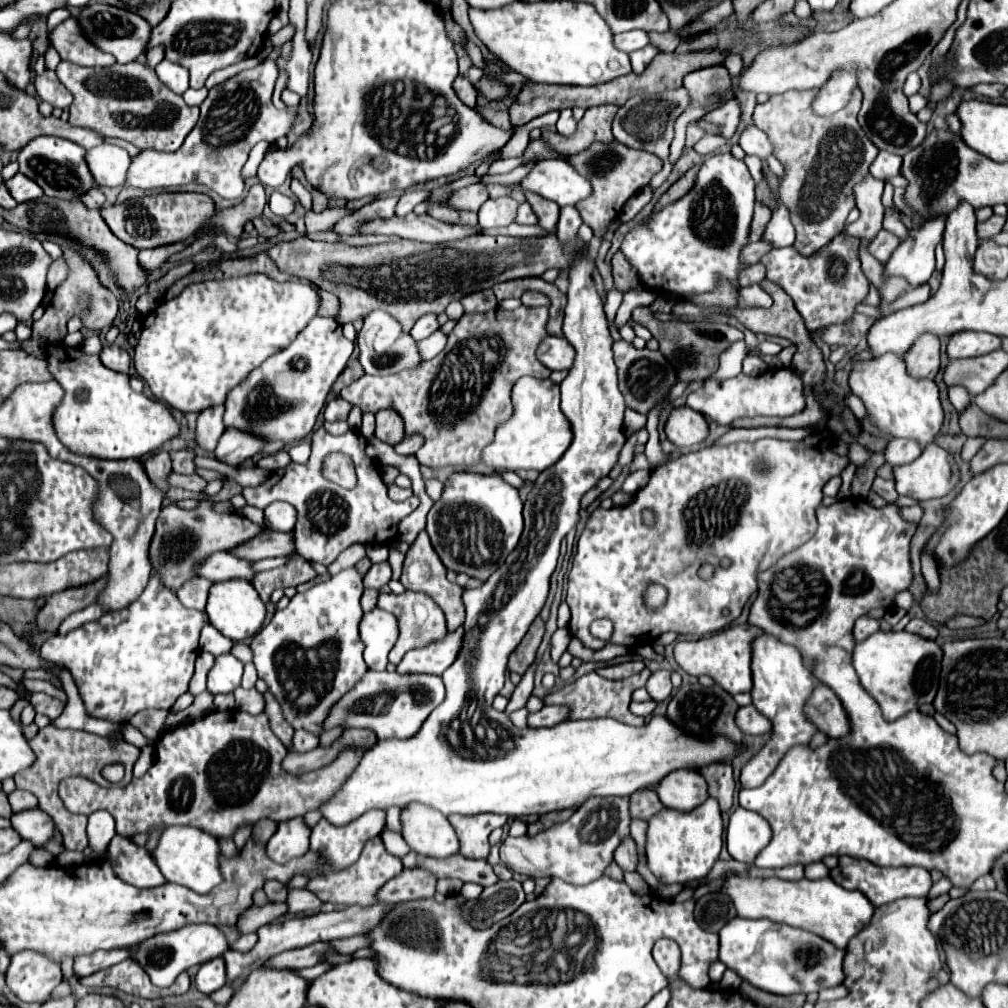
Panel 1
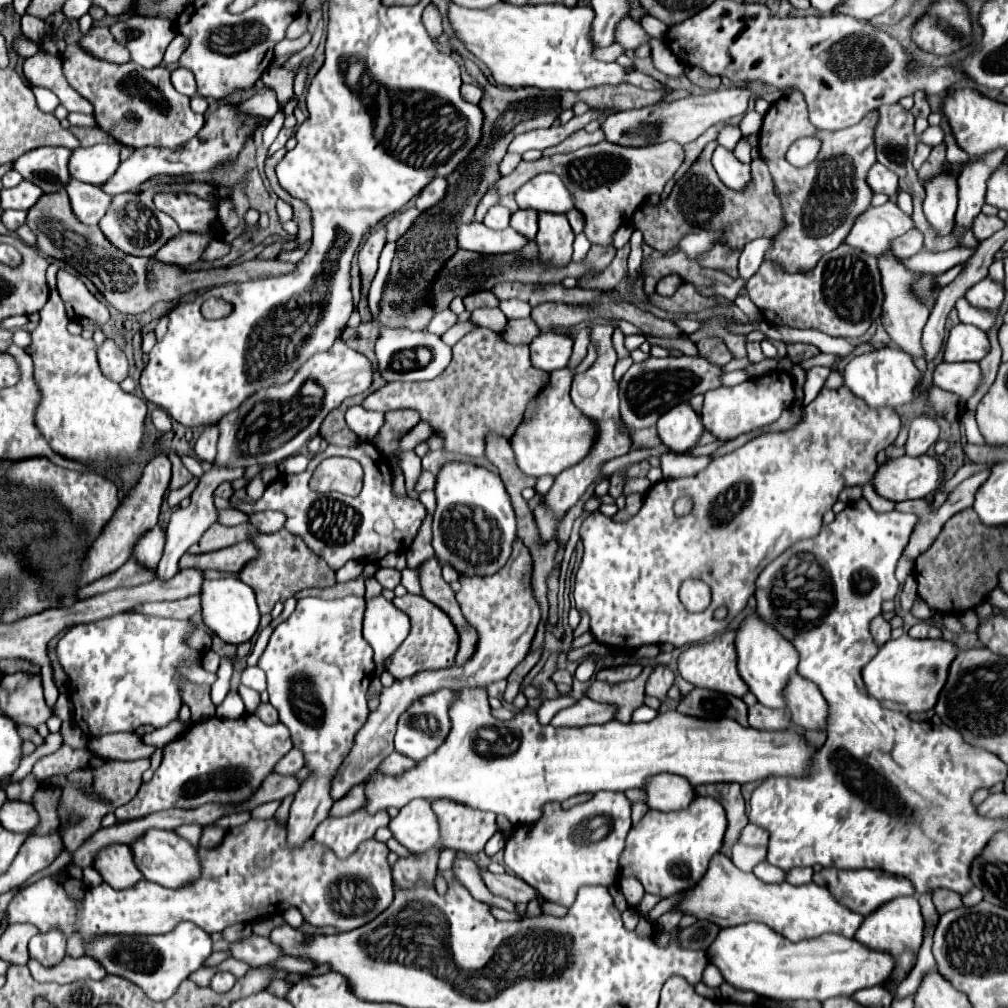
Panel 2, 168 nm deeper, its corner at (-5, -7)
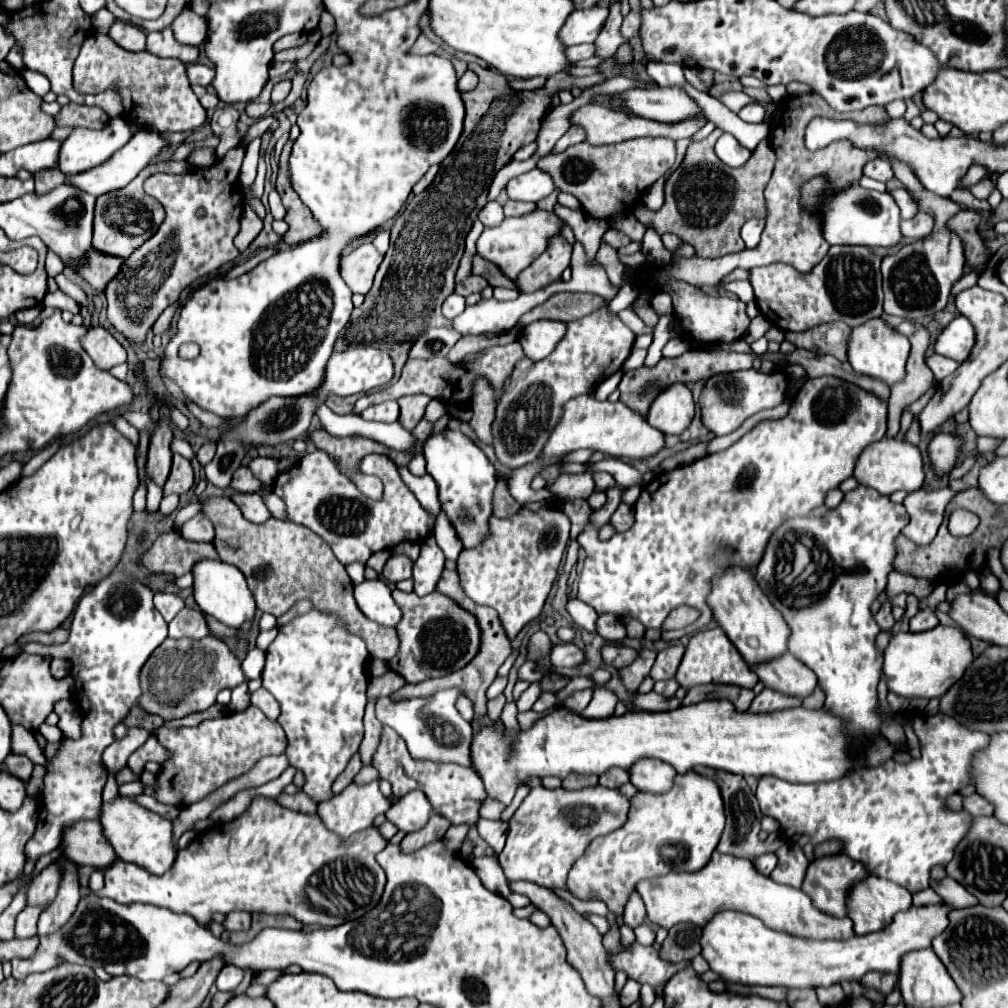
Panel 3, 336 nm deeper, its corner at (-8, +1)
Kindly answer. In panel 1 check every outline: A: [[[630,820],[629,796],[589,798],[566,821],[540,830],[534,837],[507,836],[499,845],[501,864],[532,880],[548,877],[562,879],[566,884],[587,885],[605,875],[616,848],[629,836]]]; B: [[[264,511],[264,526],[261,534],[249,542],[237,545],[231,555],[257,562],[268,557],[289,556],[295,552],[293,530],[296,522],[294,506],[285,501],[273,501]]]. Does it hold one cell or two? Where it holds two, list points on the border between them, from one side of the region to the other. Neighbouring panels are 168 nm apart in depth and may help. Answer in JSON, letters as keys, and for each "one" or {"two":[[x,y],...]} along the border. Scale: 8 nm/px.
{"A":"one","B":{"two":[[263,528],[277,530],[291,531]]}}

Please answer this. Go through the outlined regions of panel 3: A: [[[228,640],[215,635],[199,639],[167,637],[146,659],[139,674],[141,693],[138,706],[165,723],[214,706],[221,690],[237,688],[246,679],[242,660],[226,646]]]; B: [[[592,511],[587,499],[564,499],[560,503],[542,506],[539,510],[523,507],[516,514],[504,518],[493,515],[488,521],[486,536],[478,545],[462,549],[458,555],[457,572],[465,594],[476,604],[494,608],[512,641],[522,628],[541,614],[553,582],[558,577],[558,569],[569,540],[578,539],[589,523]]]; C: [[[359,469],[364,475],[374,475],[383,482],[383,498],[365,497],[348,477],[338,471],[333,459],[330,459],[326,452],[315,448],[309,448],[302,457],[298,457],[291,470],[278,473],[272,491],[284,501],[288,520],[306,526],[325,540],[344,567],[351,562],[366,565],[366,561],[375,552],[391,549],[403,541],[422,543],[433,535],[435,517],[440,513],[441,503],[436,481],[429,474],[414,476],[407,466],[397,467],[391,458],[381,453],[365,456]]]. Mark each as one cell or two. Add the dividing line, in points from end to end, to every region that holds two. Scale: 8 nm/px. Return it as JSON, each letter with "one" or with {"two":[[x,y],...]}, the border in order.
{"A":"one","B":{"two":[[560,503],[561,509],[570,521],[569,539]]},"C":{"two":[[397,467],[397,472],[403,483],[434,517]]}}

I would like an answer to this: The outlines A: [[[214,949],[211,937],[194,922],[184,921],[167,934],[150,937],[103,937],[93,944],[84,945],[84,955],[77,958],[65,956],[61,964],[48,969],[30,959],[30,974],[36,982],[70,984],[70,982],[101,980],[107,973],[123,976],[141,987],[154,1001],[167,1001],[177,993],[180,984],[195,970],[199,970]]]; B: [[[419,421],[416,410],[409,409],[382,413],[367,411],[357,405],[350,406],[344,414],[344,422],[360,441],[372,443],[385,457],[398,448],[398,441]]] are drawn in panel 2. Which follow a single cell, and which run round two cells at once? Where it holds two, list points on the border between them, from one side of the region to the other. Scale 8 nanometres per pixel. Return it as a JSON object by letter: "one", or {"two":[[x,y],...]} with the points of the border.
{"A":{"two":[[84,955],[90,954],[95,957],[107,972]]},"B":{"two":[[384,413],[383,423],[372,438],[372,442]]}}

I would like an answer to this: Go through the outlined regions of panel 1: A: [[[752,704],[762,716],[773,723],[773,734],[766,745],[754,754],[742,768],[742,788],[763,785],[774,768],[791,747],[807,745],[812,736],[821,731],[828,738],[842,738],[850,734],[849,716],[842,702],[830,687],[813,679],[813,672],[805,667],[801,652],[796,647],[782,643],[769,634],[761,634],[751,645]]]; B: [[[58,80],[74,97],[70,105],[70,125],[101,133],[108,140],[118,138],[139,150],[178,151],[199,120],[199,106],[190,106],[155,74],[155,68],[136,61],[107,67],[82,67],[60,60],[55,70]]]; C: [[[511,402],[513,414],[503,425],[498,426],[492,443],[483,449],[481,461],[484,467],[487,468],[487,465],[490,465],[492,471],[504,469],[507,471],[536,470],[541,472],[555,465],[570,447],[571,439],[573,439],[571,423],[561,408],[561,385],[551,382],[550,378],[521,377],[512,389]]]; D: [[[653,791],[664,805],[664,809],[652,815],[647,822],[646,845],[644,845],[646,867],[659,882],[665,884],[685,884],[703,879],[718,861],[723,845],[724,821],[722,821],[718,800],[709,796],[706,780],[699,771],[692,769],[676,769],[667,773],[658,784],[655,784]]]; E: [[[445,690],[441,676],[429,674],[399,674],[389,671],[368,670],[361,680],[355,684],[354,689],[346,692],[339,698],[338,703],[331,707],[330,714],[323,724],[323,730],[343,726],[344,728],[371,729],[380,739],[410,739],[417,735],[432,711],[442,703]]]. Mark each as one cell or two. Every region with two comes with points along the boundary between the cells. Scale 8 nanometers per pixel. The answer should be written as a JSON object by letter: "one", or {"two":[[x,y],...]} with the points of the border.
{"A":{"two":[[816,682],[802,709],[804,715],[817,730]]},"B":"one","C":"one","D":{"two":[[708,795],[704,802],[700,802],[690,810],[664,808]]},"E":"one"}

